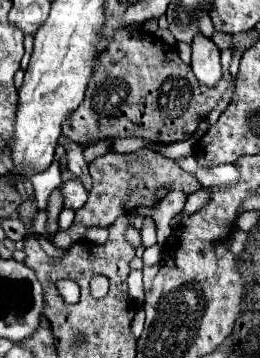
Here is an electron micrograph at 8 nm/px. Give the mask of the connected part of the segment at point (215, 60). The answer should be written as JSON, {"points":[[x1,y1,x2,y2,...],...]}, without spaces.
{"points":[[198,34,192,42,192,64,190,66,202,86,214,88,222,78,218,46,210,38]]}

